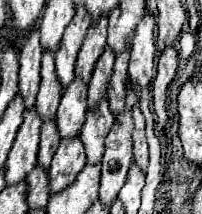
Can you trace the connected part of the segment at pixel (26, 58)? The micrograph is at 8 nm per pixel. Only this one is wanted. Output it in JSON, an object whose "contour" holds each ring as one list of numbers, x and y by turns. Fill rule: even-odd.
{"contour":[[32,31,26,37,24,47,20,49,20,73,18,73,18,95,22,97,26,109,34,107,34,99,40,85,40,35,38,31]]}

